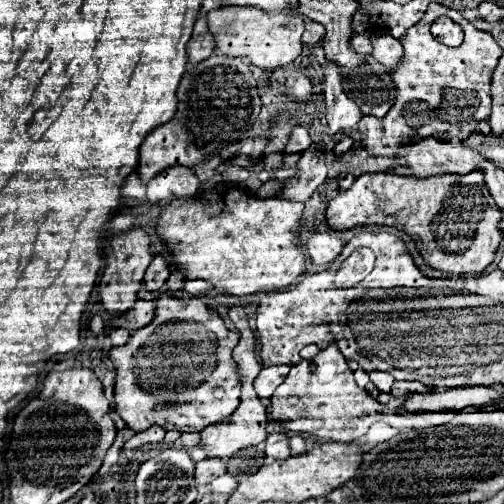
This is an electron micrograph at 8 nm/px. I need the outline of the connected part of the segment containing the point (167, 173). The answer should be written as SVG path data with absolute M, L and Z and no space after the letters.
M172 166L156 174L146 184L146 200L150 202L170 202L174 198L188 198L198 192L200 180L196 174L184 166Z

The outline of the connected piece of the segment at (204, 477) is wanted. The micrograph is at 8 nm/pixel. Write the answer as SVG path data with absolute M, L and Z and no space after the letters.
M206 458L206 460L200 460L196 464L196 472L194 472L194 480L196 484L210 484L214 478L222 476L226 472L226 464L224 460L220 458Z

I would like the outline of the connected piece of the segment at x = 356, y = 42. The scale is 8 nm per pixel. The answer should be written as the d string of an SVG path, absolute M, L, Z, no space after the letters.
M366 35L353 36L353 38L350 40L350 46L355 52L363 55L368 55L372 51L369 37Z

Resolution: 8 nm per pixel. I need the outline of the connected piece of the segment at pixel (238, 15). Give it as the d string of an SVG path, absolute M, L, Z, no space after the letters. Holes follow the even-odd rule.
M224 6L224 8L210 10L206 18L208 18L208 30L216 40L216 48L224 56L248 58L252 60L254 66L260 68L280 68L280 66L288 66L302 52L304 22L292 20L300 16L268 14L252 6ZM286 18L290 20L286 22Z

